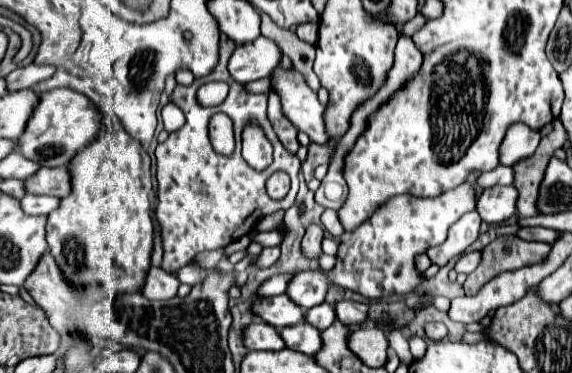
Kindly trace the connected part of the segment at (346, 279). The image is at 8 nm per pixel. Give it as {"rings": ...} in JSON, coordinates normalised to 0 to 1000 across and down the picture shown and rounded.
{"rings":[[[804,493],[766,531],[727,531],[717,520],[689,525],[622,617],[601,627],[591,654],[587,708],[580,724],[535,724],[517,735],[503,761],[500,788],[531,831],[563,815],[577,767],[594,767],[650,804],[675,799],[682,788],[713,788],[741,751],[738,729],[727,718],[727,686],[741,681],[755,660],[773,654],[783,611],[808,574],[825,568],[829,558],[829,509],[822,493]]]}

